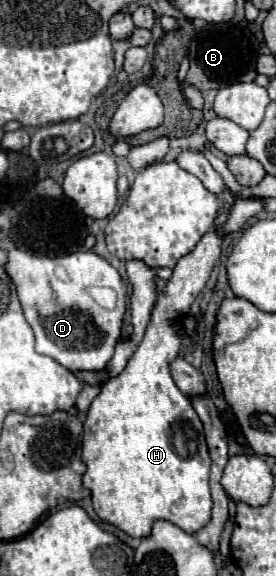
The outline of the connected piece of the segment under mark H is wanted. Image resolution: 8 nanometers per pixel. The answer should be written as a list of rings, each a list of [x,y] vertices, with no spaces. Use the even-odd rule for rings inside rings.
[[[208,232],[190,254],[178,260],[172,278],[166,282],[166,288],[162,290],[158,302],[154,304],[150,324],[146,328],[146,334],[138,350],[128,360],[122,374],[110,378],[102,386],[100,394],[94,398],[86,414],[82,460],[88,470],[82,482],[92,492],[92,504],[96,514],[104,522],[110,522],[120,530],[124,530],[128,536],[136,536],[136,538],[148,536],[154,520],[168,520],[172,524],[178,524],[188,534],[198,532],[202,526],[210,522],[210,508],[212,508],[210,486],[208,486],[210,454],[204,440],[204,428],[188,396],[182,394],[174,384],[168,364],[178,356],[180,340],[182,340],[182,318],[190,312],[194,298],[208,282],[212,266],[220,258],[222,240],[224,238],[218,236],[216,232]]]

